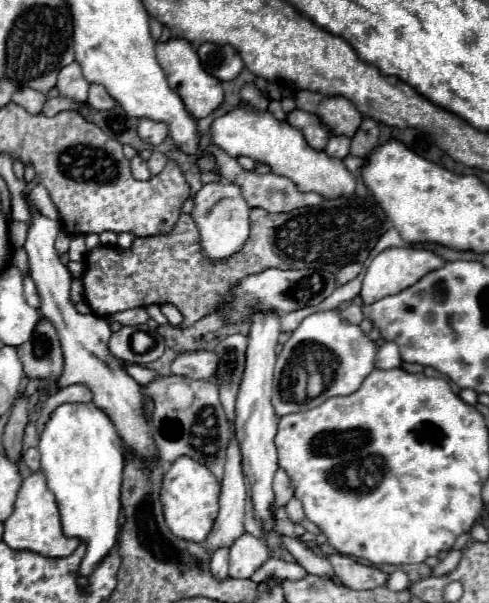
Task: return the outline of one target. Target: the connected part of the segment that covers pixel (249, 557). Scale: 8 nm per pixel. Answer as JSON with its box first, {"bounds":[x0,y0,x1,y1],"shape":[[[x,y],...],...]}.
{"bounds":[230,533,270,579],"shape":[[[248,533],[240,535],[230,547],[230,577],[248,579],[268,557],[270,551],[264,539]]]}

